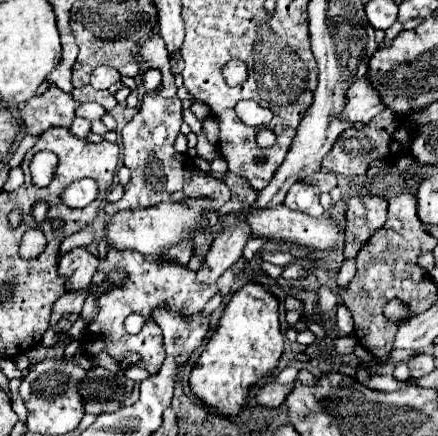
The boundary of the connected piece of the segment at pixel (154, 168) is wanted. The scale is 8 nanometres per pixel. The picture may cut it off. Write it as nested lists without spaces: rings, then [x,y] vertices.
[[[152,36],[150,40],[146,40],[146,44],[140,48],[140,60],[152,68],[162,70],[164,90],[160,94],[148,92],[142,100],[142,108],[138,110],[138,114],[120,132],[122,146],[124,146],[122,162],[130,170],[132,178],[124,186],[124,196],[114,204],[104,206],[106,220],[110,220],[120,210],[150,208],[150,206],[158,206],[162,202],[182,202],[182,200],[198,198],[198,196],[210,200],[208,208],[220,208],[222,204],[226,204],[230,200],[230,196],[232,196],[230,188],[224,182],[212,178],[210,174],[196,170],[196,166],[188,158],[188,154],[180,154],[174,150],[174,140],[180,134],[180,126],[184,122],[182,120],[182,100],[176,96],[174,76],[170,74],[170,56],[168,56],[166,46],[160,36]]]

